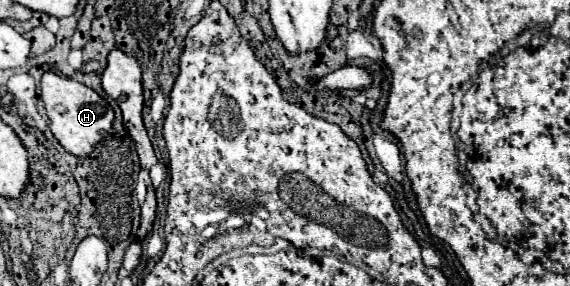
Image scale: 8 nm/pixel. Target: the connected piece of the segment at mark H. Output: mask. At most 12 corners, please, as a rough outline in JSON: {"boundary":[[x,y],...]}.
{"boundary":[[54,72],[40,80],[50,130],[88,156],[108,134],[112,106]]}

